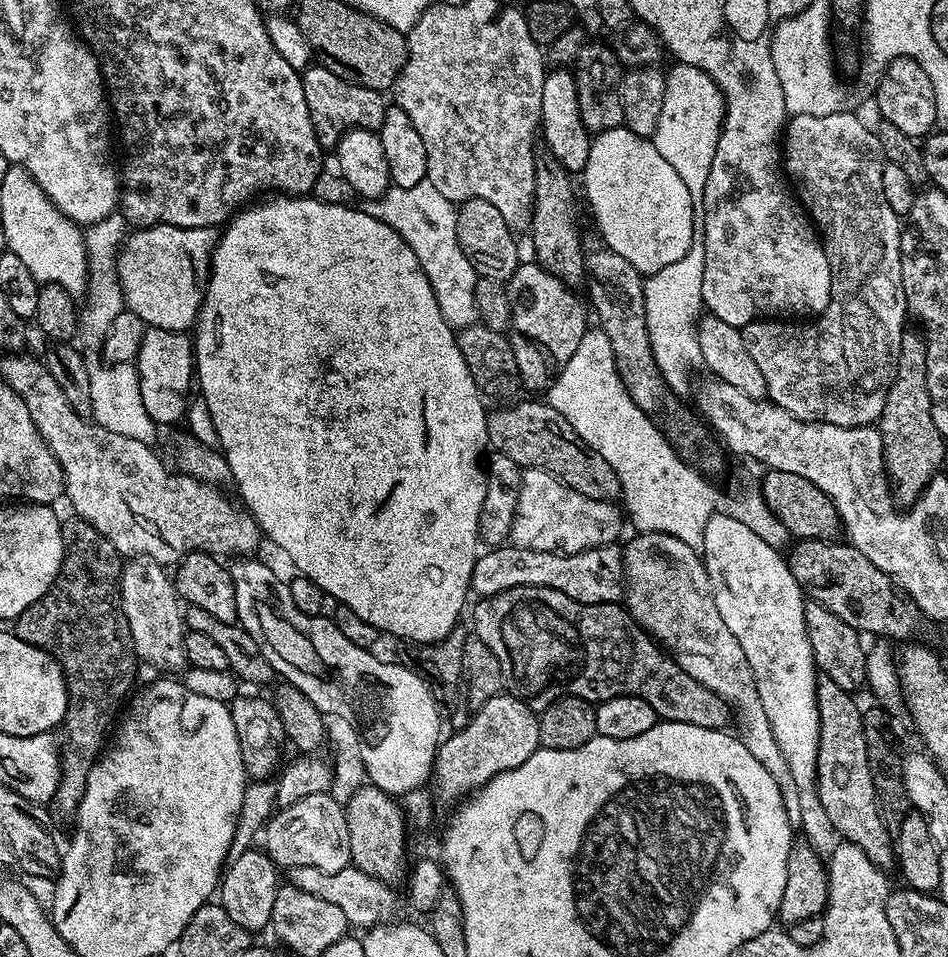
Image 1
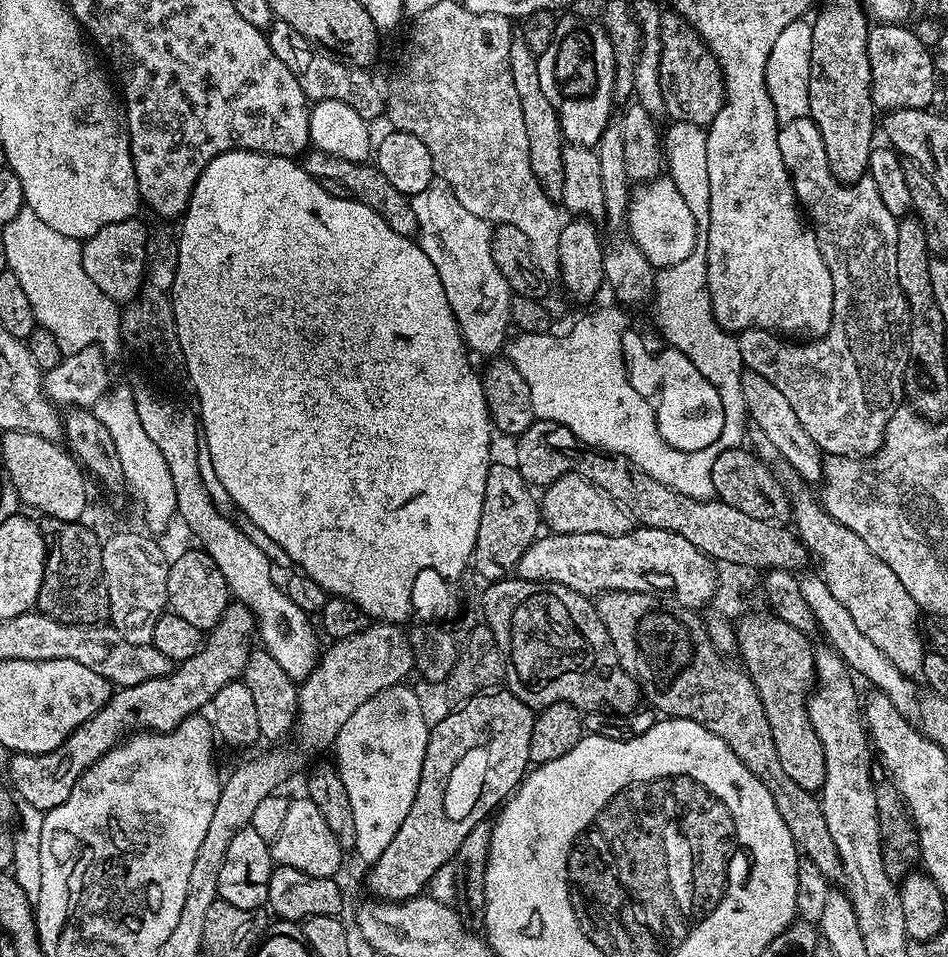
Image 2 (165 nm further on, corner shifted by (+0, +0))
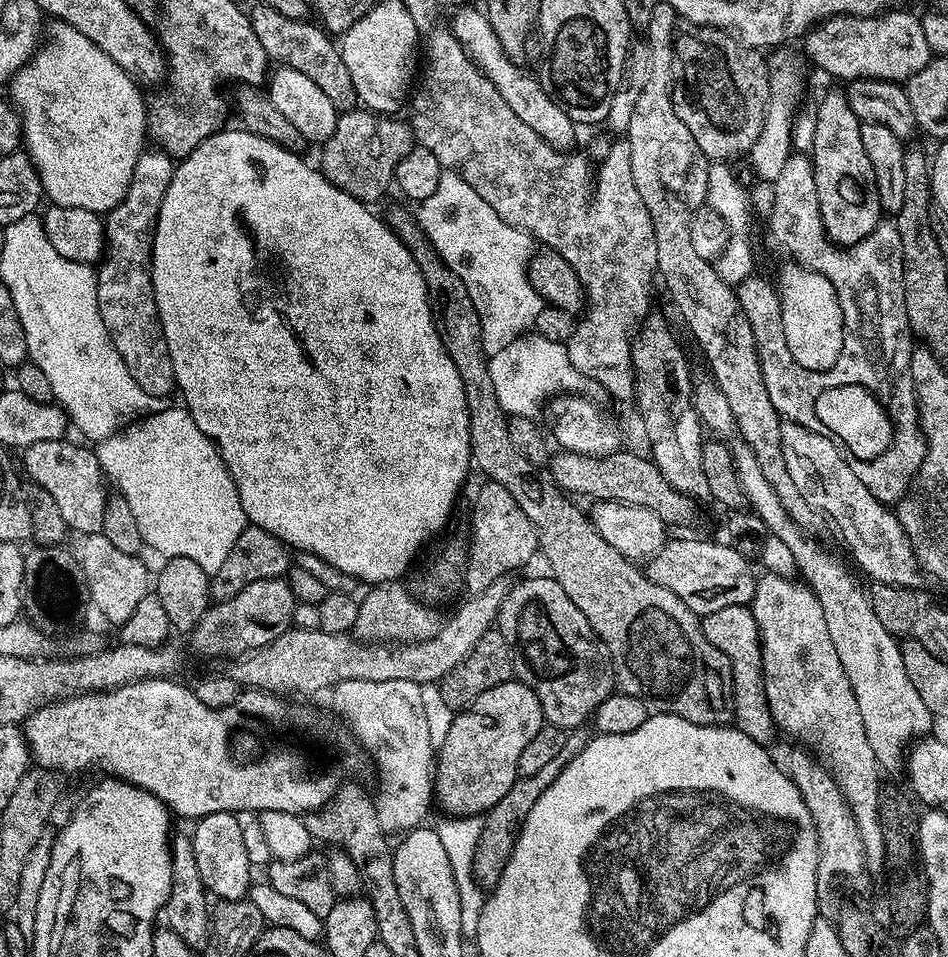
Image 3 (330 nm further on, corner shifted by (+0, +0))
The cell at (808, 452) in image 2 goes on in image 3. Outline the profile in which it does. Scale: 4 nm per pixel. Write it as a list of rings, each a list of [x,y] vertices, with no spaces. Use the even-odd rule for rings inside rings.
[[[791,422],[781,423],[780,429],[782,458],[786,458],[790,479],[794,486],[798,486],[802,498],[806,498],[806,502],[810,502],[817,513],[824,515],[825,512],[832,519],[833,526],[844,535],[844,544],[852,555],[851,563],[861,573],[864,571],[869,581],[877,584],[893,584],[895,588],[920,588],[922,569],[895,511],[874,498],[866,486],[862,486],[862,481],[854,475],[850,466],[846,466],[842,454],[828,437]]]

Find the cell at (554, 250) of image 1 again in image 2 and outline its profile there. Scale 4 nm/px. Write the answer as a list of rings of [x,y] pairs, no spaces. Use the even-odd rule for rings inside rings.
[[[520,34],[513,35],[510,42],[510,74],[514,77],[514,90],[518,90],[518,102],[522,102],[522,122],[526,126],[526,142],[530,142],[532,173],[549,196],[559,197],[562,190],[562,154],[566,141],[560,135],[558,114],[550,103],[550,98],[546,98],[538,78],[537,49],[532,49]]]

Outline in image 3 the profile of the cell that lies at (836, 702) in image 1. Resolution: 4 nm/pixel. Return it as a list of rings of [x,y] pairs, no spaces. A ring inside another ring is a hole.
[[[743,604],[722,606],[722,610],[714,610],[714,614],[706,614],[701,619],[701,628],[705,631],[706,638],[726,654],[732,667],[734,727],[754,742],[765,746],[771,745],[778,729],[773,723],[764,689],[760,629],[756,626],[751,607]]]

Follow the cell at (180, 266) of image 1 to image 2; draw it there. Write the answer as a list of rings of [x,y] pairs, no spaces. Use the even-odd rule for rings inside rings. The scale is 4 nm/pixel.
[[[140,218],[114,222],[110,226],[102,226],[98,234],[89,236],[83,241],[82,270],[86,270],[90,282],[102,290],[111,300],[127,302],[134,299],[140,292],[146,271],[146,249],[150,244],[150,232],[144,229]]]

